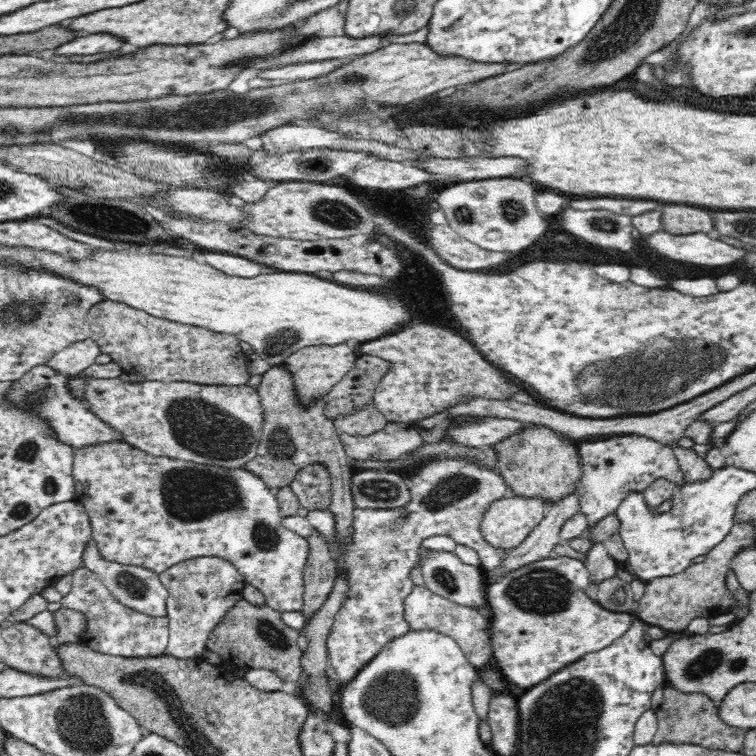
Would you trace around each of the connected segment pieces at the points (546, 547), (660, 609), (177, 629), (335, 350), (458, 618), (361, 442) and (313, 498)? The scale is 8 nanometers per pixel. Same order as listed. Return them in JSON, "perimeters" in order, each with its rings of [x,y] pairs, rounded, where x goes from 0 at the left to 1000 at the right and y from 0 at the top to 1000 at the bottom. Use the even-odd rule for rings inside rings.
{"perimeters":[[[[761,652],[751,660],[726,669],[714,693],[704,701],[704,706],[685,725],[671,729],[664,743],[640,759],[643,774],[648,774],[651,770],[688,754],[688,751],[693,751],[698,746],[728,738],[728,730],[733,730],[733,725],[743,718],[741,712],[743,696],[767,676],[766,665],[767,655]]],[[[971,693],[963,709],[946,722],[926,745],[915,745],[907,754],[892,762],[854,770],[853,786],[844,794],[839,808],[854,825],[870,827],[881,835],[907,835],[915,817],[921,815],[947,815],[966,811],[971,792],[960,779],[958,767],[968,737],[984,724],[999,722],[999,706],[991,693]]],[[[263,735],[243,741],[221,751],[210,759],[213,771],[222,779],[224,788],[220,806],[222,806],[224,847],[222,860],[217,865],[235,870],[258,870],[266,868],[267,861],[274,856],[272,849],[282,839],[280,833],[299,817],[299,812],[320,794],[320,780],[325,778],[323,762],[303,741],[287,735]]],[[[447,455],[444,458],[423,456],[414,459],[402,459],[394,466],[385,468],[370,480],[376,489],[386,496],[389,504],[389,517],[392,517],[392,528],[399,540],[418,536],[422,530],[430,528],[450,503],[468,485],[475,468],[470,463],[470,458],[464,455]]],[[[548,775],[545,786],[534,794],[534,816],[544,833],[569,833],[595,841],[614,861],[620,877],[631,886],[649,880],[652,857],[643,817],[631,804],[606,799],[582,788],[563,775]]],[[[515,560],[504,571],[489,578],[448,573],[448,579],[458,601],[474,608],[526,606],[563,586],[549,566],[528,560]]],[[[427,614],[399,619],[392,624],[384,642],[398,671],[409,676],[437,673],[440,647],[435,624]]]]}

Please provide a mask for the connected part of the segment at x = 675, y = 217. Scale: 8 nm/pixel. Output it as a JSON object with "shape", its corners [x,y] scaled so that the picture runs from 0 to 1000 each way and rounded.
{"shape":[[[886,270],[876,278],[876,302],[886,310],[918,310],[918,307],[939,307],[942,288],[937,280],[910,272],[910,270]]]}

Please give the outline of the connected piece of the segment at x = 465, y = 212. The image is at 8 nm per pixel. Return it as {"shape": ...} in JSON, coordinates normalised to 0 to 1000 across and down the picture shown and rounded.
{"shape":[[[651,234],[599,242],[581,254],[577,269],[599,304],[649,332],[688,333],[722,310],[725,296],[709,272],[709,249],[688,235]]]}

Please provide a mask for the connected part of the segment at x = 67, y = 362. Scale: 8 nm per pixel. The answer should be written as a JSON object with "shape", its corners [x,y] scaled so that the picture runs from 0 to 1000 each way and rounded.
{"shape":[[[116,446],[91,455],[79,466],[75,466],[61,481],[81,495],[101,499],[127,481],[127,474],[132,471],[132,467],[132,456],[122,446]]]}

